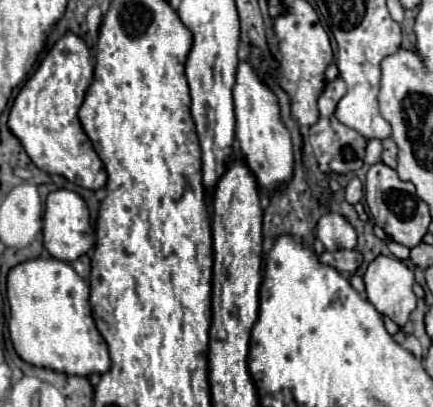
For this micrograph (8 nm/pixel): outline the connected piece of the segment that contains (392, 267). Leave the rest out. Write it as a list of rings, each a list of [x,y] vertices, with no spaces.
[[[381,255],[369,263],[363,279],[367,287],[367,299],[381,315],[391,317],[401,329],[417,305],[417,297],[411,289],[415,281],[411,269],[399,259]]]

